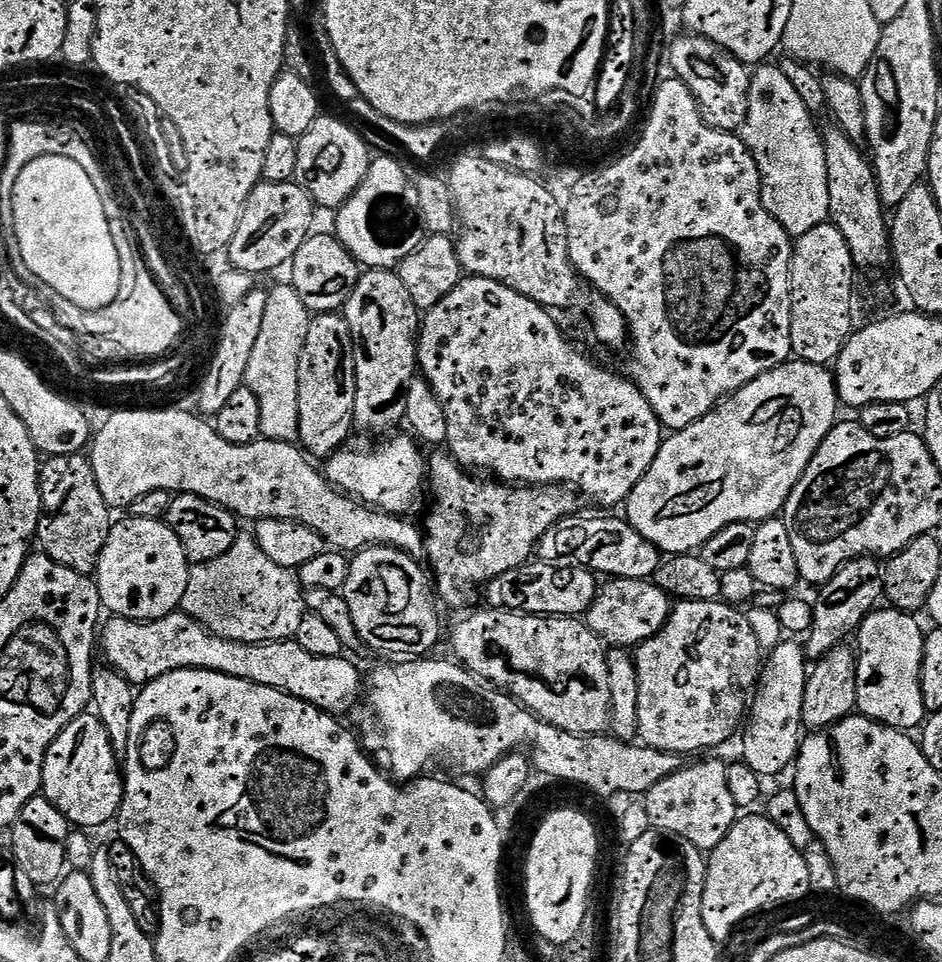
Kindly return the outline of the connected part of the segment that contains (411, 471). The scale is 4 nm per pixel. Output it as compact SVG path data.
M411 435L395 436L388 438L393 440L386 441L381 448L348 446L335 452L326 461L326 479L333 488L367 504L369 508L407 517L408 511L419 502L420 491L423 488L425 491L428 466L426 456L420 453L421 445Z

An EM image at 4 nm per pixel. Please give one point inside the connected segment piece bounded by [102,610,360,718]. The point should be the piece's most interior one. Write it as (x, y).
(142, 650)

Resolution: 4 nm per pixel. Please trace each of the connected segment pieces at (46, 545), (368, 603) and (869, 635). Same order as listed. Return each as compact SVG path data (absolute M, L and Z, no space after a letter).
M79 452L47 457L40 465L40 497L40 525L36 527L39 547L54 562L92 576L112 529L114 512L102 498L102 490L98 490L91 459Z
M377 546L363 548L350 560L350 574L346 578L342 595L346 606L350 606L350 618L358 630L361 641L369 644L376 652L389 652L392 658L424 658L440 640L440 616L432 605L432 596L428 593L430 580L424 577L421 561L411 560L405 552L396 548Z
M884 606L879 610L873 610L860 623L858 629L860 646L858 645L856 707L859 715L866 716L869 720L876 720L879 724L887 724L889 728L919 729L926 719L922 686L920 685L920 667L924 663L926 632L925 629L920 629L920 624L916 619L915 615L901 612L891 606Z

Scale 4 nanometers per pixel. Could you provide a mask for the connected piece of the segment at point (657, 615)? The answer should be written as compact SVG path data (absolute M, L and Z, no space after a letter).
M609 579L599 589L596 603L586 613L588 628L613 648L635 649L662 631L668 624L673 601L652 580Z

